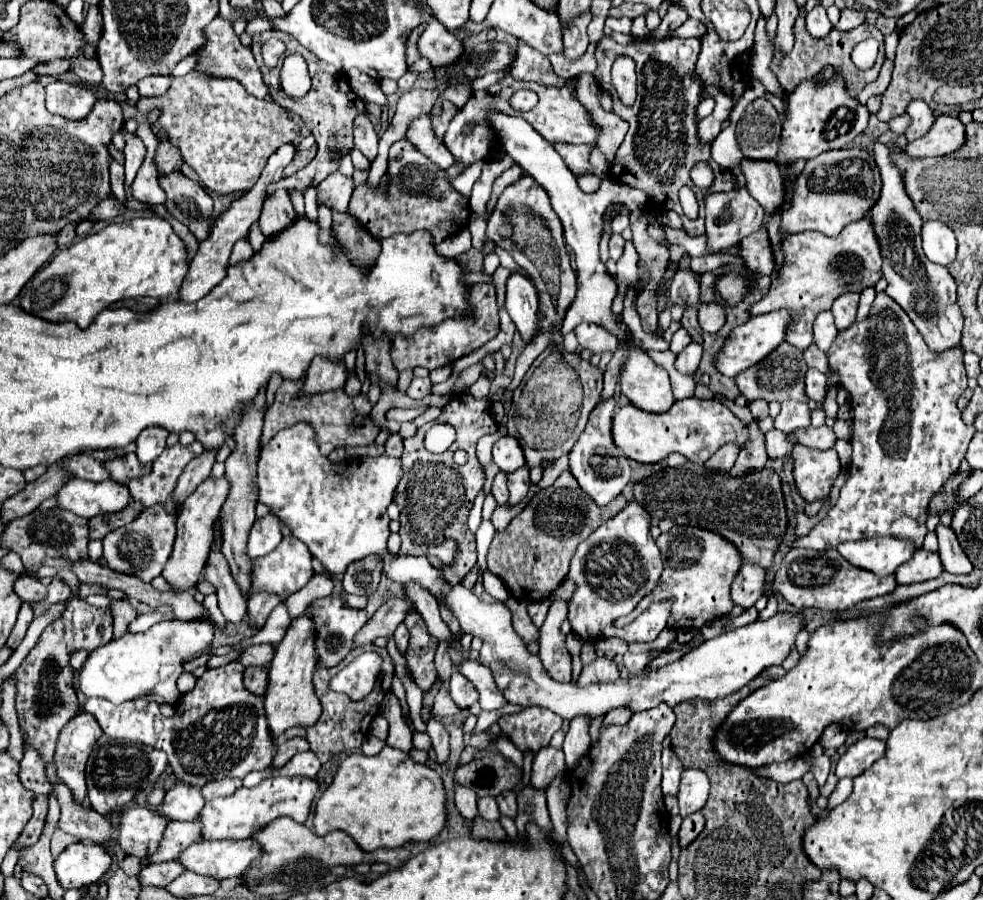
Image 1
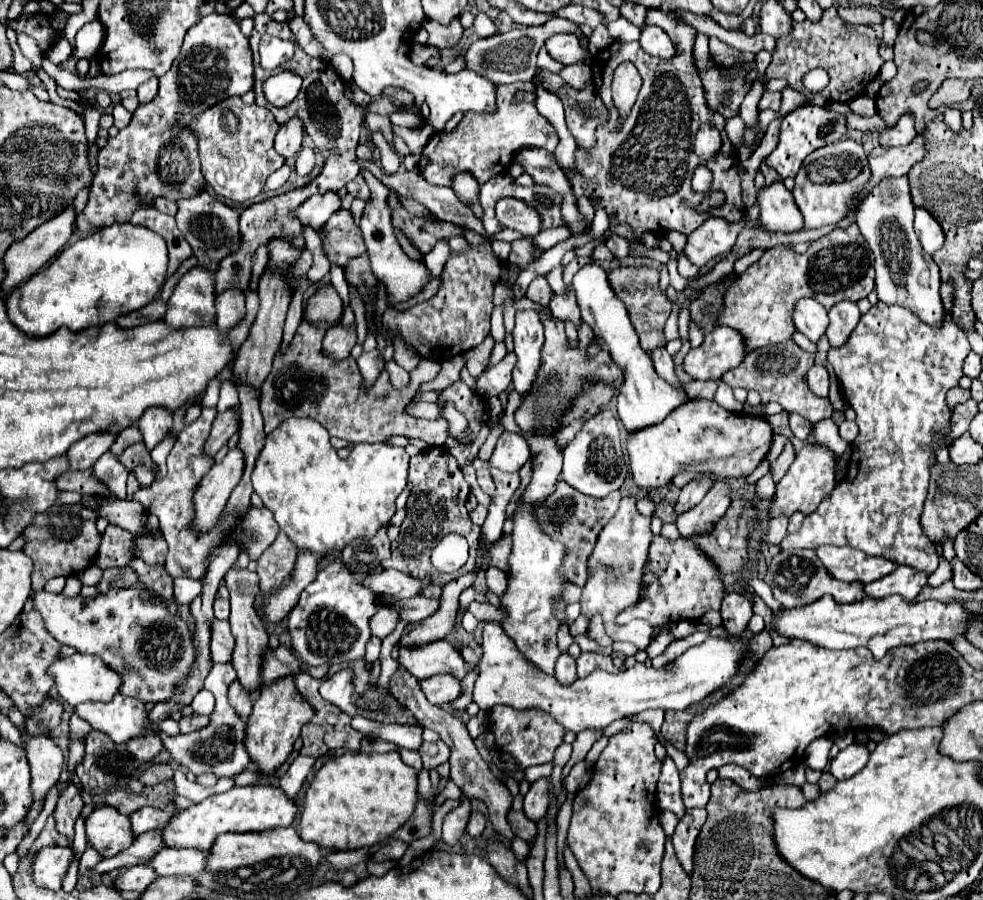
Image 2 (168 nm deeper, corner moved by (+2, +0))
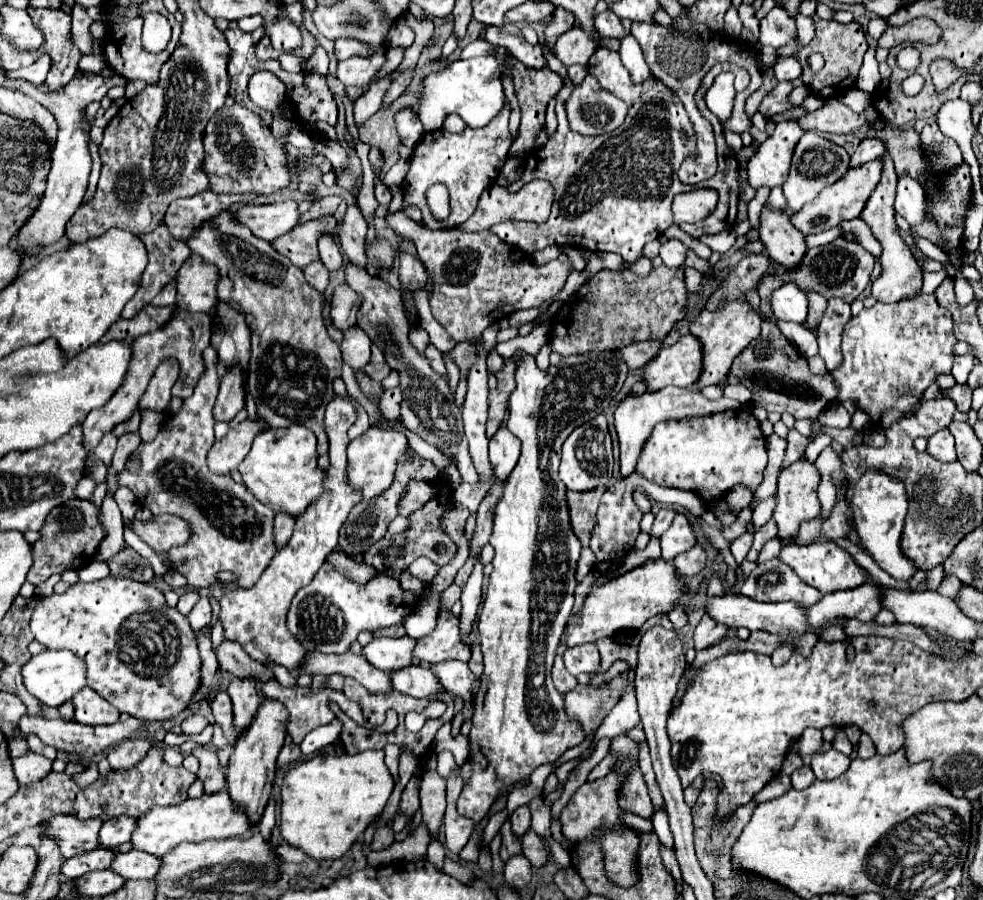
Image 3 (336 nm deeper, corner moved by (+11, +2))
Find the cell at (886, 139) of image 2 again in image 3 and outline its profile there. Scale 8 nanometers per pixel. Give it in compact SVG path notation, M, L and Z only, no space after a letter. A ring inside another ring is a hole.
M862 140L860 146L856 148L856 152L850 156L850 168L858 168L870 160L876 160L882 152L886 150L886 146L880 140Z

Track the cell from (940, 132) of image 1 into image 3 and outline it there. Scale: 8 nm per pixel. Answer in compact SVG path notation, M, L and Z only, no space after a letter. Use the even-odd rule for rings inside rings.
M874 160L874 162L868 162L860 168L848 170L836 184L824 188L824 192L820 192L820 196L816 196L816 200L812 200L812 204L806 204L800 212L794 212L790 216L792 226L796 230L800 230L804 236L810 236L810 234L824 232L824 230L828 230L828 228L832 228L844 220L858 218L864 204L868 202L868 196L872 194L872 190L878 184L880 174L882 174L882 162L880 160Z

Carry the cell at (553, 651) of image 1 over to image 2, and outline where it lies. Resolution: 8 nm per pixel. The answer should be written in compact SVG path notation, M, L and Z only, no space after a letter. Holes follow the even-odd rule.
M563 652L559 658L557 658L557 666L555 666L555 678L561 682L561 684L573 684L577 680L577 674L575 674L575 660Z

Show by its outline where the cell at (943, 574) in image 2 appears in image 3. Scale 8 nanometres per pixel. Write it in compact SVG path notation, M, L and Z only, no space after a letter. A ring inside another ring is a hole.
M946 578L946 580L938 586L938 592L944 594L944 596L948 596L948 598L956 598L956 592L960 590L961 585L962 582L956 580L956 578Z

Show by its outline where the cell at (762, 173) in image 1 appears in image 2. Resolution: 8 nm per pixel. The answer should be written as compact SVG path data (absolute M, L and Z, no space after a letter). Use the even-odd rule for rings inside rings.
M781 180L763 186L757 192L757 204L761 210L761 224L771 232L793 232L803 228L801 212L797 210L791 192Z

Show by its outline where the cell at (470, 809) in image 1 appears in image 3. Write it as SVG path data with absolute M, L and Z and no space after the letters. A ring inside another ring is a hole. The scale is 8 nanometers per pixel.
M432 842L428 846L428 854L426 854L426 860L430 860L432 866L436 866L438 872L442 872L442 866L444 866L444 858L446 858L446 848L442 842Z

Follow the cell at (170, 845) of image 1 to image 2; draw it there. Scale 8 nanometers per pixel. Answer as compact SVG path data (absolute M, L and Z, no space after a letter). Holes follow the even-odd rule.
M149 830L141 836L137 836L129 850L123 850L121 854L117 854L109 860L101 860L95 866L95 872L107 874L107 872L129 868L135 864L149 864L149 858L153 854L157 854L157 850L163 850L163 848L165 848L165 842L161 842L161 830Z

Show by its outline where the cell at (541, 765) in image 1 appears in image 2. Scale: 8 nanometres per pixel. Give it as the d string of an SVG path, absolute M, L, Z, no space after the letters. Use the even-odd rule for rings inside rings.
M539 778L537 782L531 784L527 796L525 796L525 804L523 804L523 812L527 818L531 820L541 820L547 812L547 804L549 804L549 790L547 790L547 778Z

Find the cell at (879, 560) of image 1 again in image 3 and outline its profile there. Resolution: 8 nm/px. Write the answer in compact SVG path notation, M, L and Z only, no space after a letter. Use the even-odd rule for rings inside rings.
M824 542L824 544L808 544L808 546L784 546L778 554L778 558L788 564L798 576L800 580L804 580L808 586L818 588L822 594L830 594L836 590L850 590L856 588L860 584L866 582L866 578L870 578L870 574L860 568L846 550L842 550L840 546L836 546L834 542Z

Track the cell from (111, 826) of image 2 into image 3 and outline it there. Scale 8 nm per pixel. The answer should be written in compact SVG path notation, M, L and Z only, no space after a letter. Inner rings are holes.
M68 814L52 816L46 824L48 838L56 840L60 846L60 854L64 860L96 850L98 844L98 830L102 826L100 818L94 820L78 820Z

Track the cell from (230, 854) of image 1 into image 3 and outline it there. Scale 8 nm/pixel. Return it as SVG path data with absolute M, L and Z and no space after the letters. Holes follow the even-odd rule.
M128 850L128 852L116 852L110 870L130 878L154 878L160 868L160 858L140 852L140 850Z

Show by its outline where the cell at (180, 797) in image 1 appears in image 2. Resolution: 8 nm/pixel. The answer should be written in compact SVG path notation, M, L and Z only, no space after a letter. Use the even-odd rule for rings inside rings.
M169 802L169 806L165 806L165 808L145 806L131 814L133 832L141 834L141 832L153 830L153 828L165 828L169 824L169 818L173 818L173 814L179 814L179 808L175 802Z

